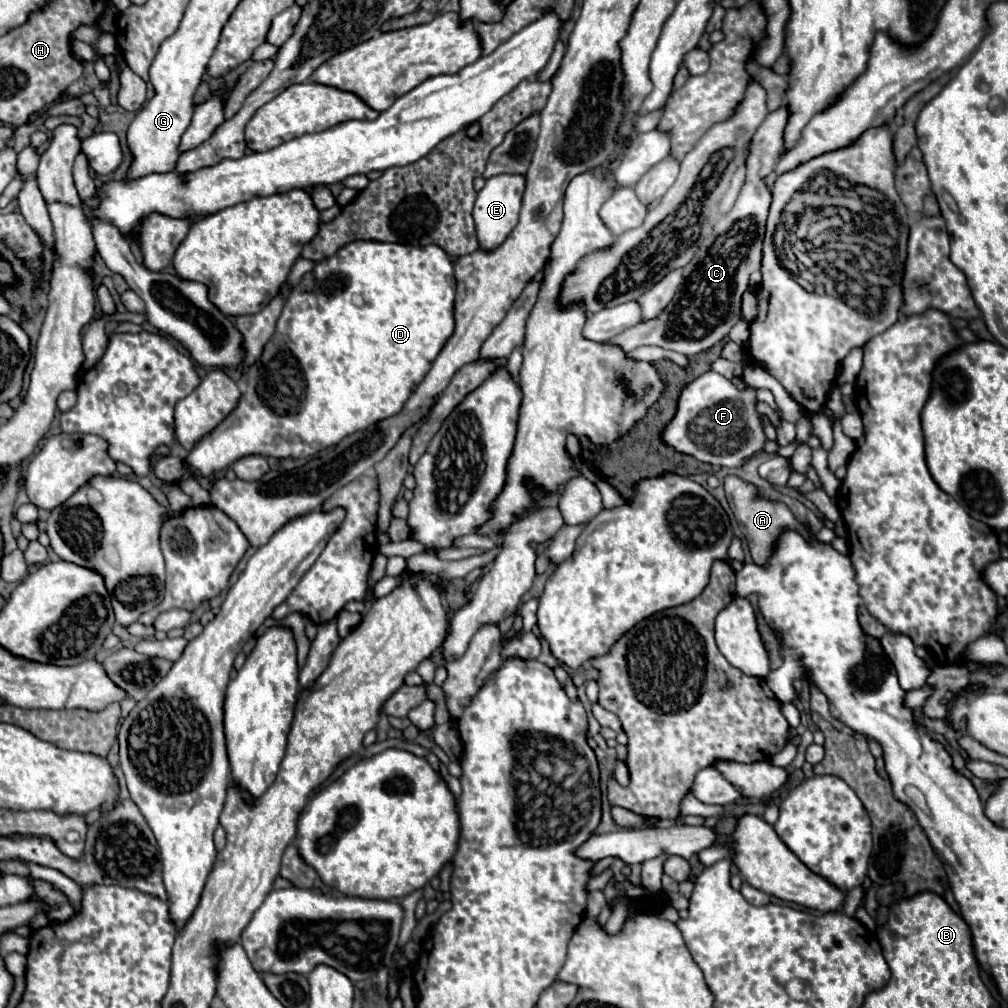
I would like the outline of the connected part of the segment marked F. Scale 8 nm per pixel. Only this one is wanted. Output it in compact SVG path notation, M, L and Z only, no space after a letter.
M708 370L682 390L678 412L664 430L664 442L668 442L678 452L694 456L700 462L740 468L766 444L764 416L756 410L756 404L758 398L754 386L738 388L722 374Z

